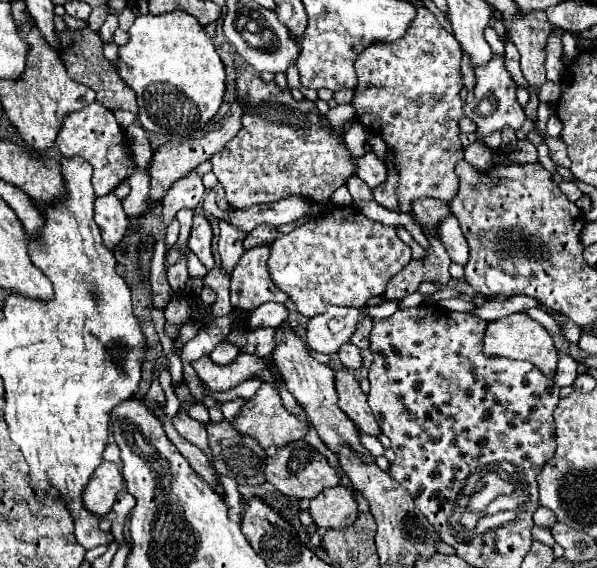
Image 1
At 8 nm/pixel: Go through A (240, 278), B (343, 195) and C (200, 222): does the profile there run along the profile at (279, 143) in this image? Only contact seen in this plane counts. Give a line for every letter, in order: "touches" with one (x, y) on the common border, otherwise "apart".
A: apart
B: touches (333, 192)
C: apart

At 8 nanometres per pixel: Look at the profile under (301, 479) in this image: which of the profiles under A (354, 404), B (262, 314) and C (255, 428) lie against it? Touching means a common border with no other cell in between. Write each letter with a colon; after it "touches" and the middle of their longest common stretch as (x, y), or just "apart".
A: apart
B: apart
C: touches (289, 443)

